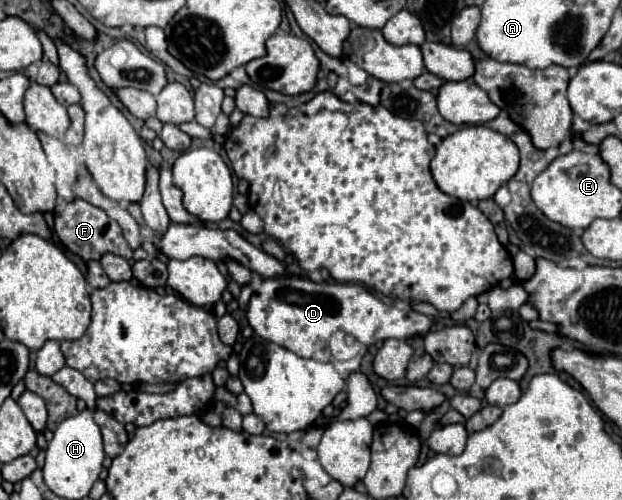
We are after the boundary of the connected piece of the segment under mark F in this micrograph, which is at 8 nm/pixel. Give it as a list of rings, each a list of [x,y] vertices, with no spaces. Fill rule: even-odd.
[[[62,197],[56,199],[56,207],[54,207],[54,231],[60,237],[60,241],[78,257],[82,257],[84,261],[90,259],[100,259],[104,253],[114,253],[120,255],[124,259],[132,259],[132,249],[128,247],[120,225],[110,219],[106,215],[104,209],[94,207],[90,203],[86,203],[84,199],[76,197],[72,201],[64,201]]]

